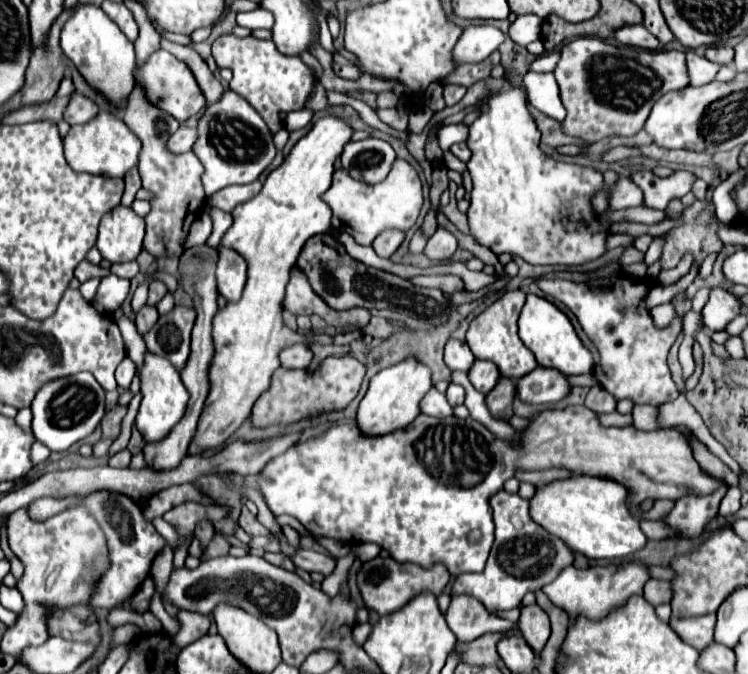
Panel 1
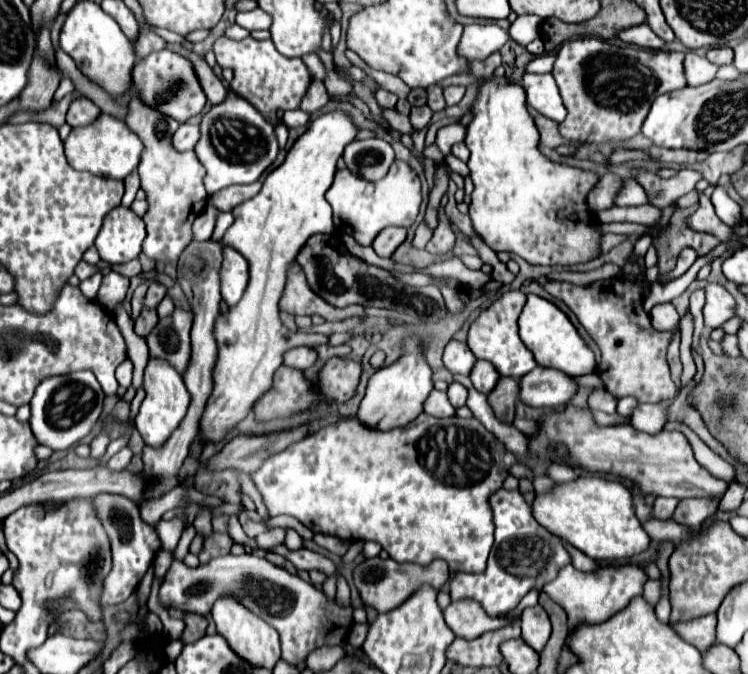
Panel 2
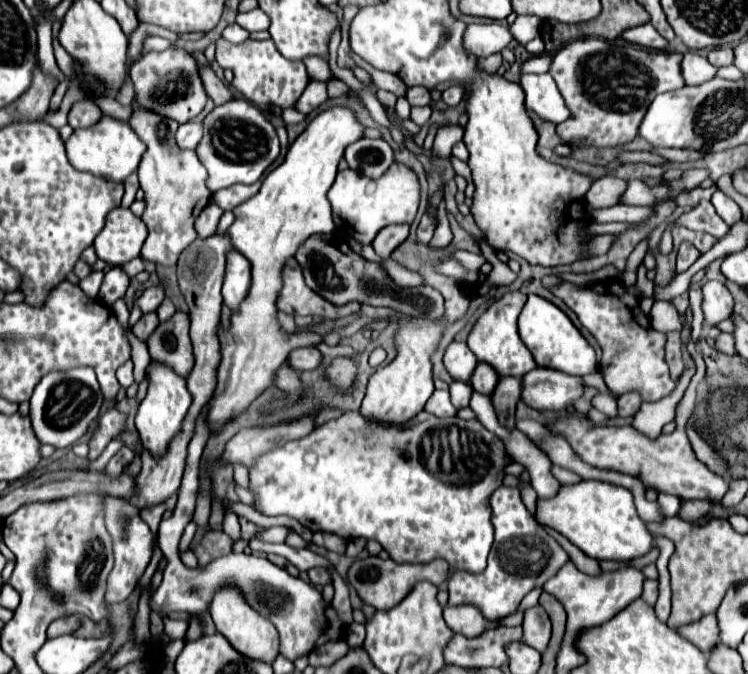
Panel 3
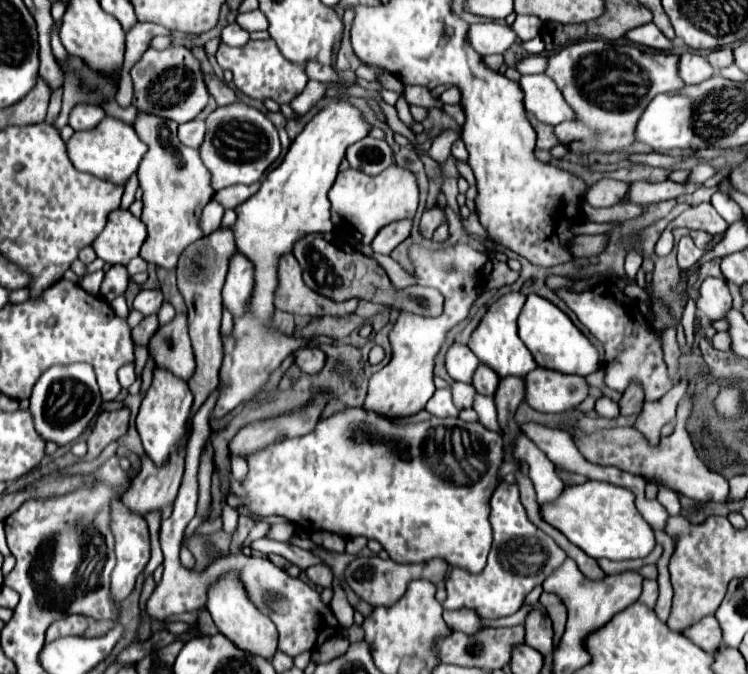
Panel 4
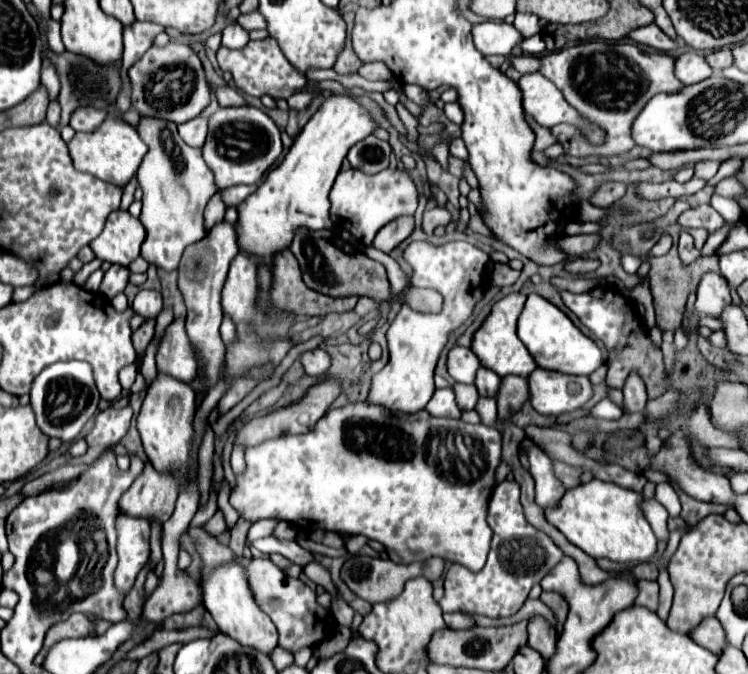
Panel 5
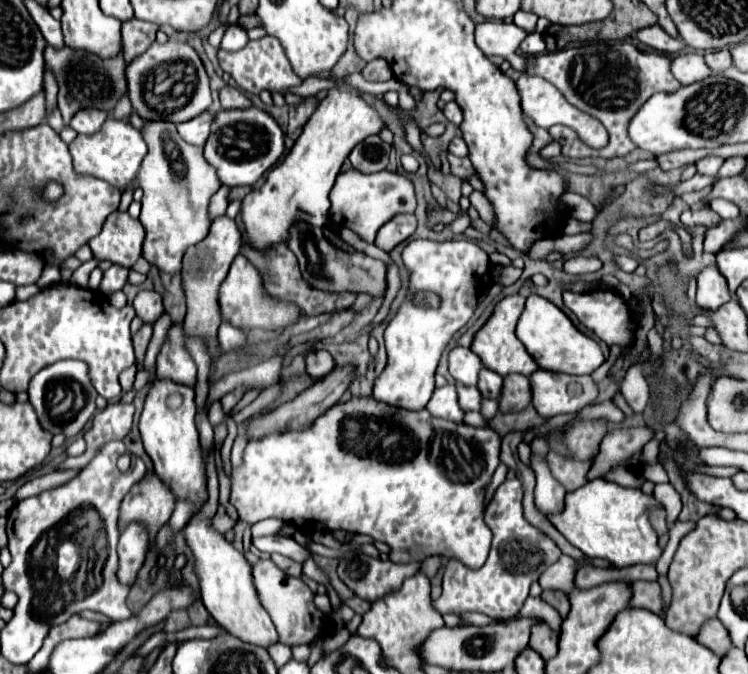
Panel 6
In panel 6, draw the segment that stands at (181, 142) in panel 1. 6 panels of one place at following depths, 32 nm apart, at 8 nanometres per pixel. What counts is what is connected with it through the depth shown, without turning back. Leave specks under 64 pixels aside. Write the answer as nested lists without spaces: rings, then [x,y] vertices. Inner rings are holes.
[[[202,112],[200,116],[178,124],[176,128],[180,130],[180,136],[188,142],[188,144],[196,144],[196,146],[204,146],[208,136],[210,136],[210,126],[216,120],[216,112]]]

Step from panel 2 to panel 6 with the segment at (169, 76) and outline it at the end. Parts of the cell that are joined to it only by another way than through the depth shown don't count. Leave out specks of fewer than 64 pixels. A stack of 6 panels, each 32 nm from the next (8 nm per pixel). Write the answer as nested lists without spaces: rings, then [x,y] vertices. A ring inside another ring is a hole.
[[[168,40],[164,44],[152,42],[150,48],[136,56],[128,68],[128,98],[134,112],[144,120],[170,120],[174,124],[192,120],[212,106],[208,76],[196,50],[188,42]]]

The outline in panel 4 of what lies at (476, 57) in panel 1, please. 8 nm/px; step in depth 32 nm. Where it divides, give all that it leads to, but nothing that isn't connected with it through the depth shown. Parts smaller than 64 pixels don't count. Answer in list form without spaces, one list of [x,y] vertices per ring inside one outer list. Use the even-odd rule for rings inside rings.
[[[484,22],[484,24],[472,24],[468,30],[468,38],[472,48],[480,56],[490,54],[504,54],[514,42],[518,42],[516,32],[512,26],[502,22]]]

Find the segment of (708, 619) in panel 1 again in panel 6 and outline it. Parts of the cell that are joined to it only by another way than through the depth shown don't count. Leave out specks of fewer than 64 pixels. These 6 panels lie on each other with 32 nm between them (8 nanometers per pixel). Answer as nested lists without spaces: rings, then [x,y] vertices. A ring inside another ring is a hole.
[[[718,618],[704,624],[704,632],[700,632],[700,636],[696,636],[696,640],[700,644],[708,646],[712,652],[716,652],[720,658],[726,656],[728,650],[732,648],[732,640],[728,636],[728,630],[724,628],[724,624]]]

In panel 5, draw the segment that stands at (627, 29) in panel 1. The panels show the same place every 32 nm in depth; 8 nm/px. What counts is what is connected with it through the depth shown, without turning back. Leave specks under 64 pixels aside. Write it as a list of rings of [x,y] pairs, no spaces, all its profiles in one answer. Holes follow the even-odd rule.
[[[656,24],[632,30],[630,38],[640,42],[640,44],[646,44],[646,46],[650,46],[654,50],[660,50],[660,52],[676,52],[678,50],[678,42],[668,38]]]

